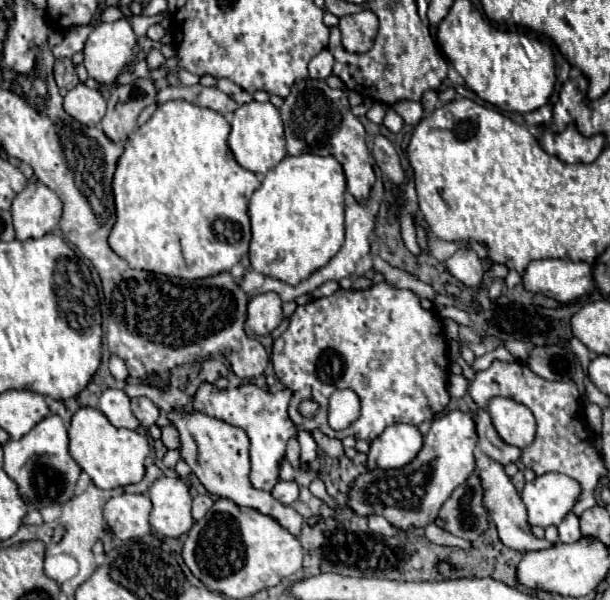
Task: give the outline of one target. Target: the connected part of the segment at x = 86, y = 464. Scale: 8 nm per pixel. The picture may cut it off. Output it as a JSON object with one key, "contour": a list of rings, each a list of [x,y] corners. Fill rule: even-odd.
{"contour":[[[81,407],[71,417],[69,453],[99,489],[115,489],[129,483],[139,483],[143,479],[143,463],[149,455],[149,439],[139,435],[137,431],[113,427],[99,409]]]}

